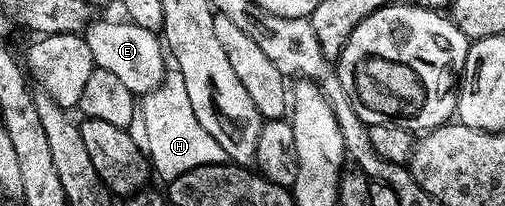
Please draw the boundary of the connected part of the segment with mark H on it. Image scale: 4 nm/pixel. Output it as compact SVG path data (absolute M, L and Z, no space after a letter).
M176 69L170 70L159 87L142 96L139 103L139 117L143 119L145 149L150 166L168 183L186 171L205 165L222 164L226 160L225 152L207 131L203 130L192 110L191 99L187 99L187 87L183 75Z

